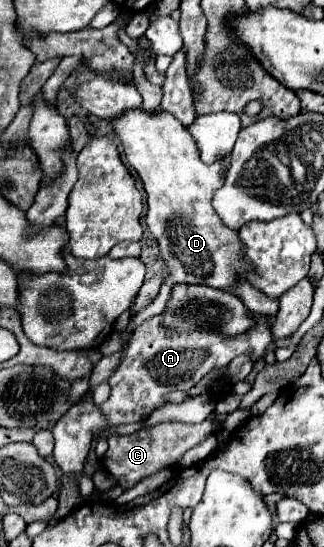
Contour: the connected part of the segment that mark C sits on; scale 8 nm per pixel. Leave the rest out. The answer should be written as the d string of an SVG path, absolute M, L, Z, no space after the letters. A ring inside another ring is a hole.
M209 415L203 423L187 425L187 423L159 423L155 427L145 427L131 435L109 435L109 449L101 459L103 467L117 479L123 489L131 489L141 479L151 477L167 467L173 467L181 461L181 457L205 441L213 433L213 415Z

